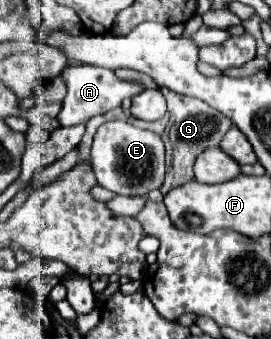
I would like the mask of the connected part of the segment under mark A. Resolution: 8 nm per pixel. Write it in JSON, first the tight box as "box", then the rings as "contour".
{"box":[58,64,144,126],"contour":[[[78,64],[78,66],[70,66],[70,68],[66,66],[60,76],[68,86],[68,94],[66,94],[62,110],[58,114],[60,126],[74,126],[74,124],[86,122],[96,114],[104,114],[104,112],[120,106],[124,98],[134,98],[140,90],[144,90],[144,86],[138,82],[120,80],[112,70],[90,66],[90,64]]]}

